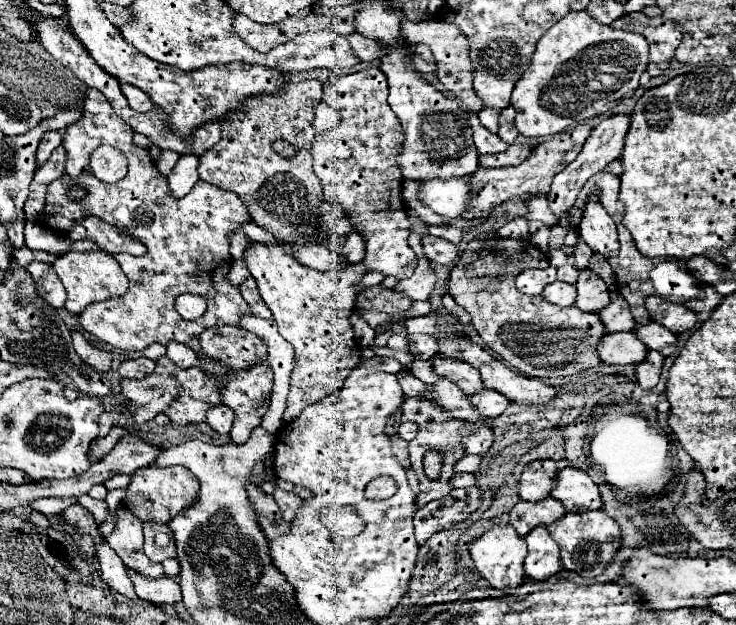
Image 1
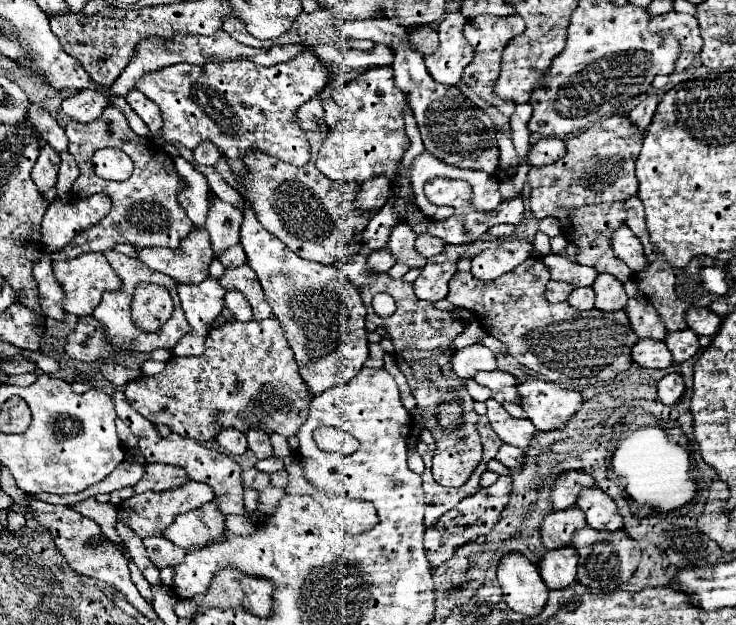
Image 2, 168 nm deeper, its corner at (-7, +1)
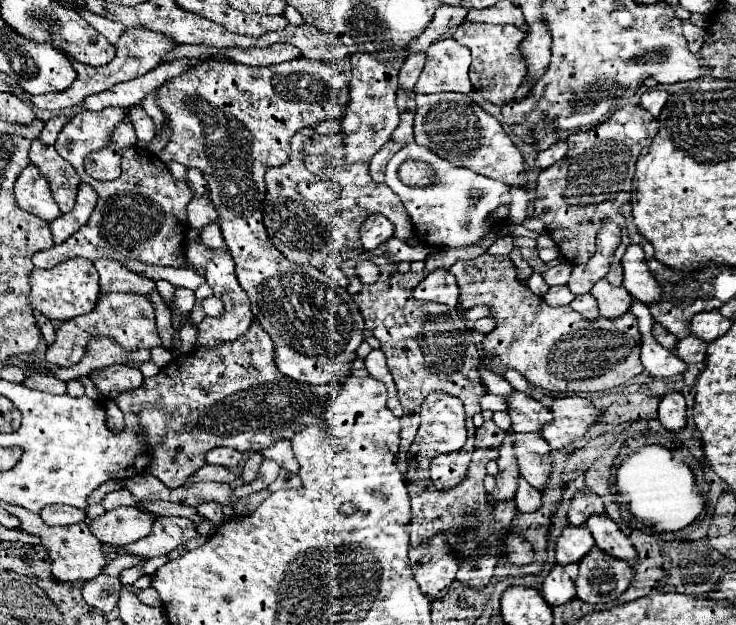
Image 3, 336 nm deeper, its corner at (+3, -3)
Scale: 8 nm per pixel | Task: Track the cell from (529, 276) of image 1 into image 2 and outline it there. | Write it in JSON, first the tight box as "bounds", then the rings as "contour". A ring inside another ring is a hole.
{"bounds":[546,280,574,302],"contour":[[[548,280],[548,284],[546,284],[546,300],[548,302],[564,302],[572,290],[574,290],[574,286],[570,286],[568,282]]]}

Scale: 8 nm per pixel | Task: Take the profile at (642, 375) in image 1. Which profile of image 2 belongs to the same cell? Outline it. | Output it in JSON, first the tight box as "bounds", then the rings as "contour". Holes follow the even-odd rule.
{"bounds":[658,372,684,404],"contour":[[[668,372],[658,380],[658,400],[662,404],[676,404],[680,400],[680,394],[684,392],[684,380],[678,372]]]}

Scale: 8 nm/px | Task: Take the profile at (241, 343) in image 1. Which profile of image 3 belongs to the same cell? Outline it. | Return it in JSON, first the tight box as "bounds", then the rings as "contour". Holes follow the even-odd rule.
{"bounds":[116,320,328,490],"contour":[[[254,320],[252,326],[248,328],[246,334],[242,334],[238,340],[234,342],[226,342],[226,344],[220,344],[212,350],[196,350],[196,352],[190,352],[190,354],[180,354],[176,356],[168,366],[164,366],[160,370],[160,374],[152,376],[152,378],[146,378],[144,384],[138,388],[138,390],[132,390],[132,392],[124,392],[116,398],[116,404],[122,412],[140,412],[148,402],[156,402],[156,404],[162,404],[168,412],[168,436],[164,440],[164,446],[156,450],[154,458],[152,458],[152,464],[146,468],[146,472],[150,472],[152,476],[156,476],[164,486],[168,486],[170,490],[174,488],[180,488],[198,468],[204,466],[206,462],[206,452],[212,450],[212,448],[218,448],[218,446],[228,446],[228,448],[234,448],[238,452],[262,452],[264,448],[268,446],[274,446],[276,440],[292,440],[292,436],[300,430],[304,430],[306,426],[312,426],[312,424],[320,424],[320,414],[324,414],[324,402],[328,402],[328,398],[322,398],[322,386],[312,386],[312,384],[302,384],[302,382],[296,382],[284,374],[278,372],[276,364],[274,364],[274,342],[270,340],[270,336],[258,326],[258,322]]]}

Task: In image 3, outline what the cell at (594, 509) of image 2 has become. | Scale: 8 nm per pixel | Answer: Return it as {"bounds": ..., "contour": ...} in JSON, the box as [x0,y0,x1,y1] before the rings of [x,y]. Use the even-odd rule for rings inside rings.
{"bounds":[586,516,638,566],"contour":[[[592,516],[592,518],[588,518],[586,526],[592,532],[592,536],[596,540],[596,546],[602,552],[606,552],[612,558],[620,558],[620,560],[628,562],[630,566],[638,564],[636,548],[632,546],[628,536],[624,532],[620,532],[616,522],[612,522],[612,518],[608,518],[608,516]]]}

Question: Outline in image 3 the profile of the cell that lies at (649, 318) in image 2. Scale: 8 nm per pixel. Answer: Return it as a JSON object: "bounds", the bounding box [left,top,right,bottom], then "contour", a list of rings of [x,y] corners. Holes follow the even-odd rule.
{"bounds":[654,324,676,350],"contour":[[[654,324],[654,334],[656,334],[656,340],[658,340],[658,344],[662,344],[664,348],[668,348],[668,350],[672,350],[672,348],[676,348],[676,338],[674,338],[674,334],[670,334],[662,324]]]}

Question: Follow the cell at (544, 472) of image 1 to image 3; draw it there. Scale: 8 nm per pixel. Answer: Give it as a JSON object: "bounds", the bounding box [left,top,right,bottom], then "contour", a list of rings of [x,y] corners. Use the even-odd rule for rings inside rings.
{"bounds":[570,490,604,526],"contour":[[[586,490],[576,492],[572,500],[572,510],[570,510],[570,524],[572,526],[584,526],[586,518],[594,514],[604,514],[604,504],[598,494],[588,494]]]}

